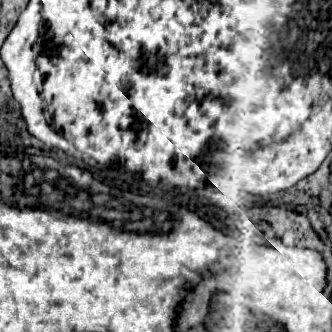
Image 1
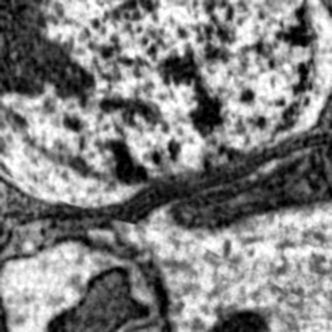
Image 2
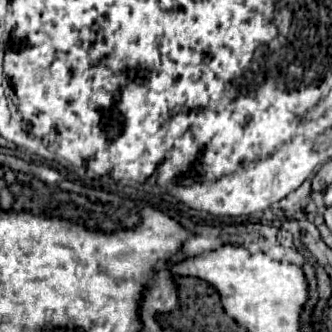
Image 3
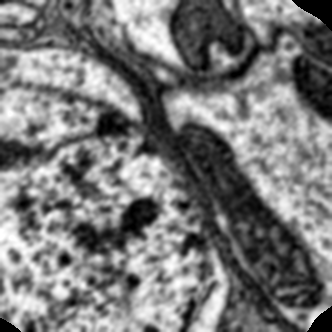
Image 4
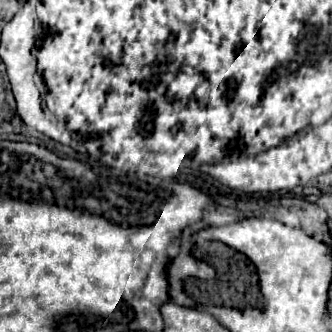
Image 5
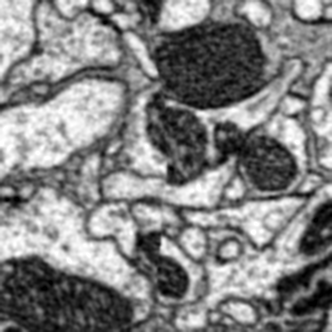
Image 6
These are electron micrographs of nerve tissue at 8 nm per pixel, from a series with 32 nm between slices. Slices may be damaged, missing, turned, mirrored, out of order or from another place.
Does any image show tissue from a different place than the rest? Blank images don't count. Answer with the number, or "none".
6

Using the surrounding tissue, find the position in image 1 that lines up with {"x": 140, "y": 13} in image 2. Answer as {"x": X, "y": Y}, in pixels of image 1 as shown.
{"x": 190, "y": 8}

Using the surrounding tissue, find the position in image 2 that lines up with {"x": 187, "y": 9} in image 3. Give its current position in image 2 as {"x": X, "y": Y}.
{"x": 126, "y": 5}

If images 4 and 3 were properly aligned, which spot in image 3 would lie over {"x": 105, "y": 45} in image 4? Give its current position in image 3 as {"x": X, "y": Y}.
{"x": 250, "y": 227}

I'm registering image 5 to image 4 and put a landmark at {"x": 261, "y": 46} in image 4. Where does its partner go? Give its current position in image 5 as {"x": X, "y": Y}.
{"x": 174, "y": 304}

